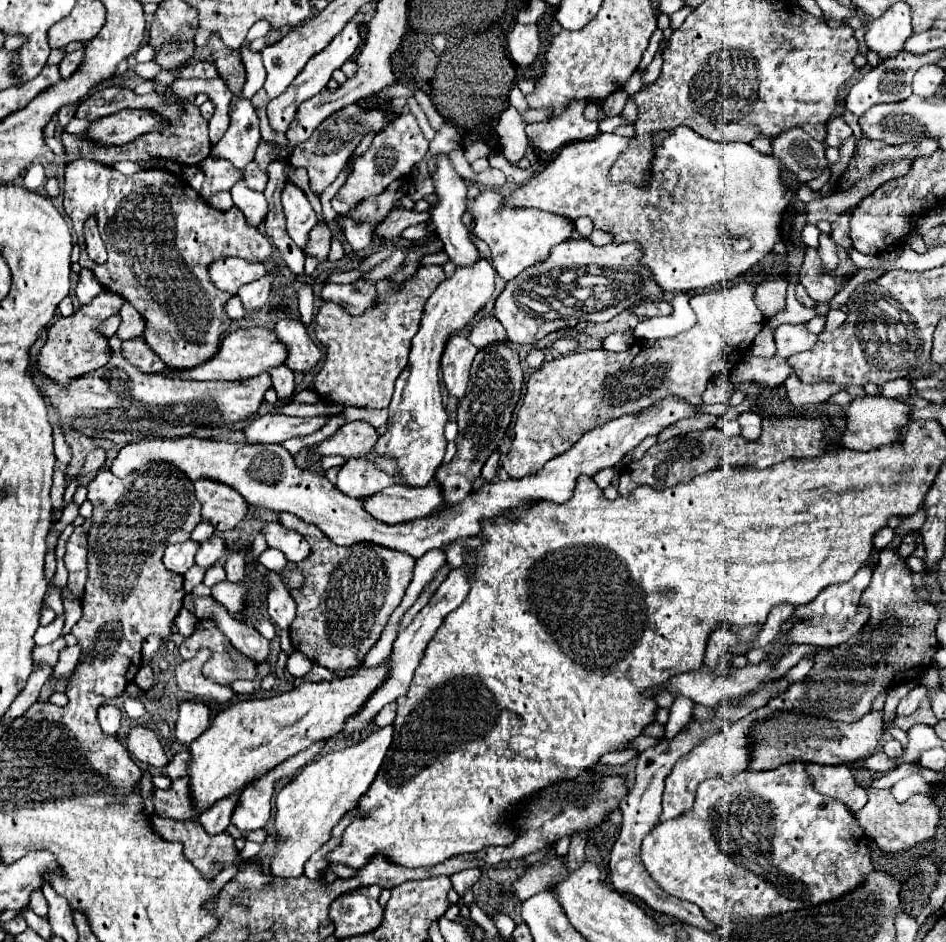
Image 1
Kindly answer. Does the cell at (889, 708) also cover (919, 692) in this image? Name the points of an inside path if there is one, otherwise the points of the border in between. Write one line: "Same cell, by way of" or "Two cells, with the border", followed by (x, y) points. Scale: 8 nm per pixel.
Two cells, with the border (896, 714), (899, 701), (911, 691), (912, 685)

